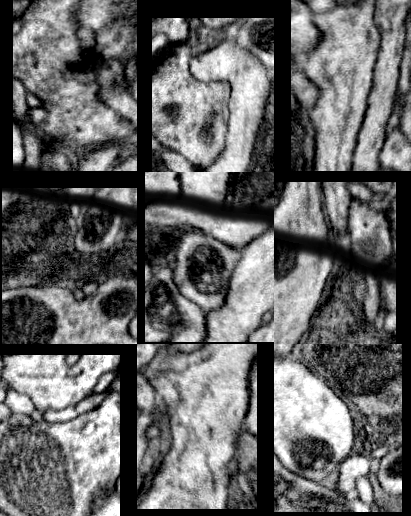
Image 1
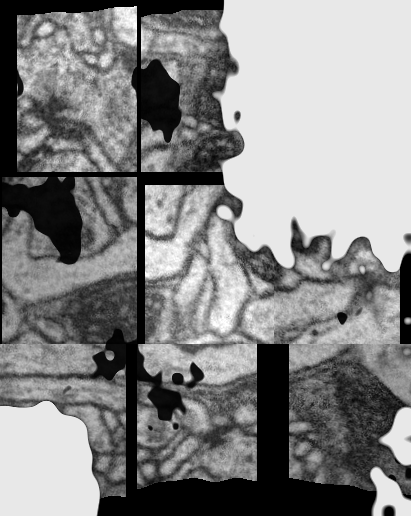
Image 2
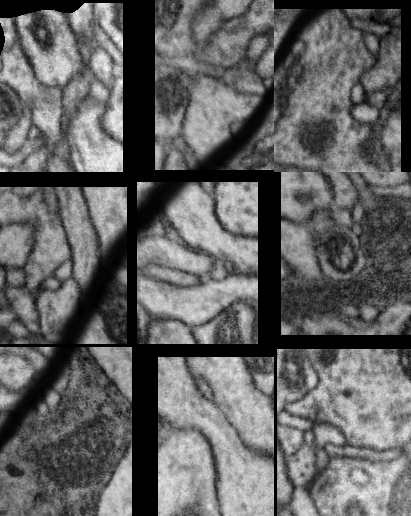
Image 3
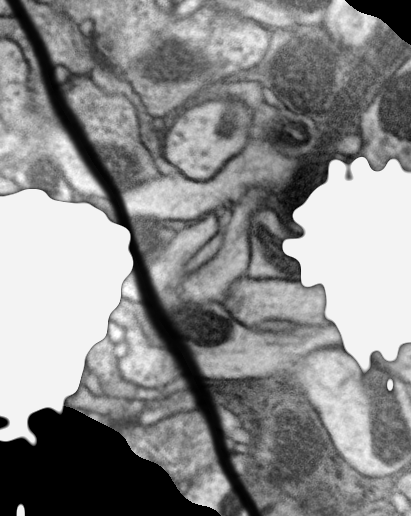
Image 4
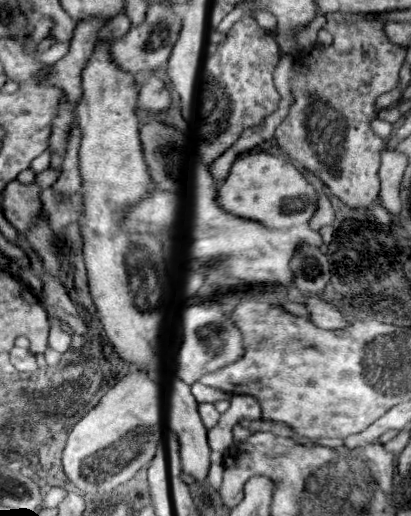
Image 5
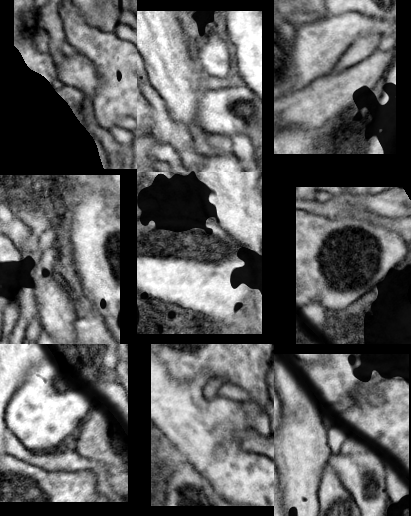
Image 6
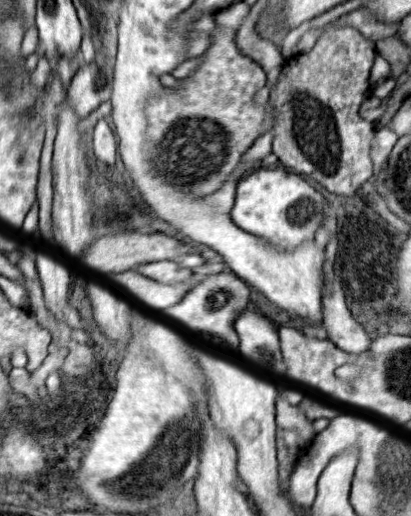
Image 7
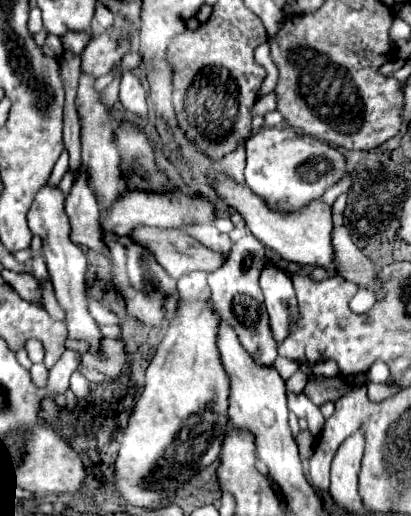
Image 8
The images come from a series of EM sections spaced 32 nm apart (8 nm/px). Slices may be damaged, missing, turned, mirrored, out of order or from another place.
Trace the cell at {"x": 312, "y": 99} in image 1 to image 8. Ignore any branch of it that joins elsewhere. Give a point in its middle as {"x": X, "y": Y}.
{"x": 132, "y": 95}

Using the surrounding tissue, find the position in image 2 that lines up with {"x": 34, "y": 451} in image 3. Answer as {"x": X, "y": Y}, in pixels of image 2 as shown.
{"x": 357, "y": 456}

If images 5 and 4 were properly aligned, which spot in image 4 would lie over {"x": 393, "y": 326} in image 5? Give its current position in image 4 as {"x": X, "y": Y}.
{"x": 378, "y": 96}

